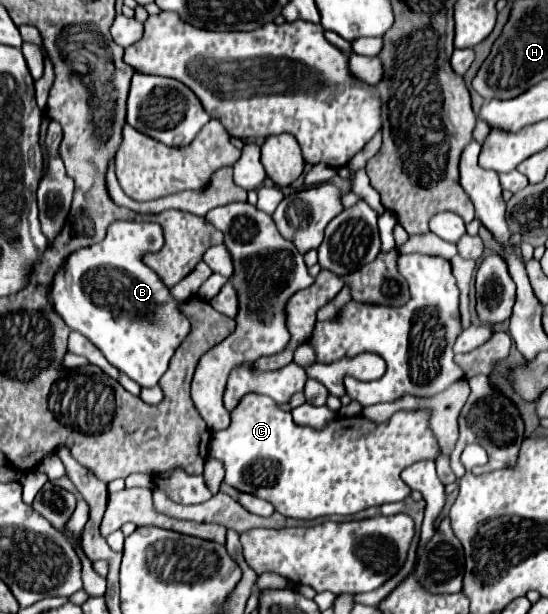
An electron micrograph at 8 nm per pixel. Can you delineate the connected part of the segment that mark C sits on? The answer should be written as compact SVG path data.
M248 393L244 395L244 399L238 403L238 407L230 413L232 415L232 423L230 427L222 429L222 431L214 431L212 433L212 441L210 441L210 457L218 459L224 463L224 469L226 469L226 477L224 477L224 483L238 489L240 493L250 493L250 495L256 495L264 501L270 501L278 513L282 513L284 517L292 517L292 519L302 519L302 521L310 521L310 519L318 519L318 517L328 517L328 515L354 515L362 509L368 509L368 507L378 507L378 505L384 505L384 503L394 503L394 501L402 501L408 493L410 493L410 487L400 479L400 471L420 459L436 459L438 455L438 443L432 435L432 431L428 429L428 411L398 411L396 415L392 415L392 419L388 423L372 423L364 417L338 417L336 421L332 421L326 429L322 431L316 431L312 427L302 427L302 425L296 425L294 419L292 419L292 413L290 411L282 411L278 407L278 403L274 403L272 399L264 397L264 395L256 395L256 393Z

